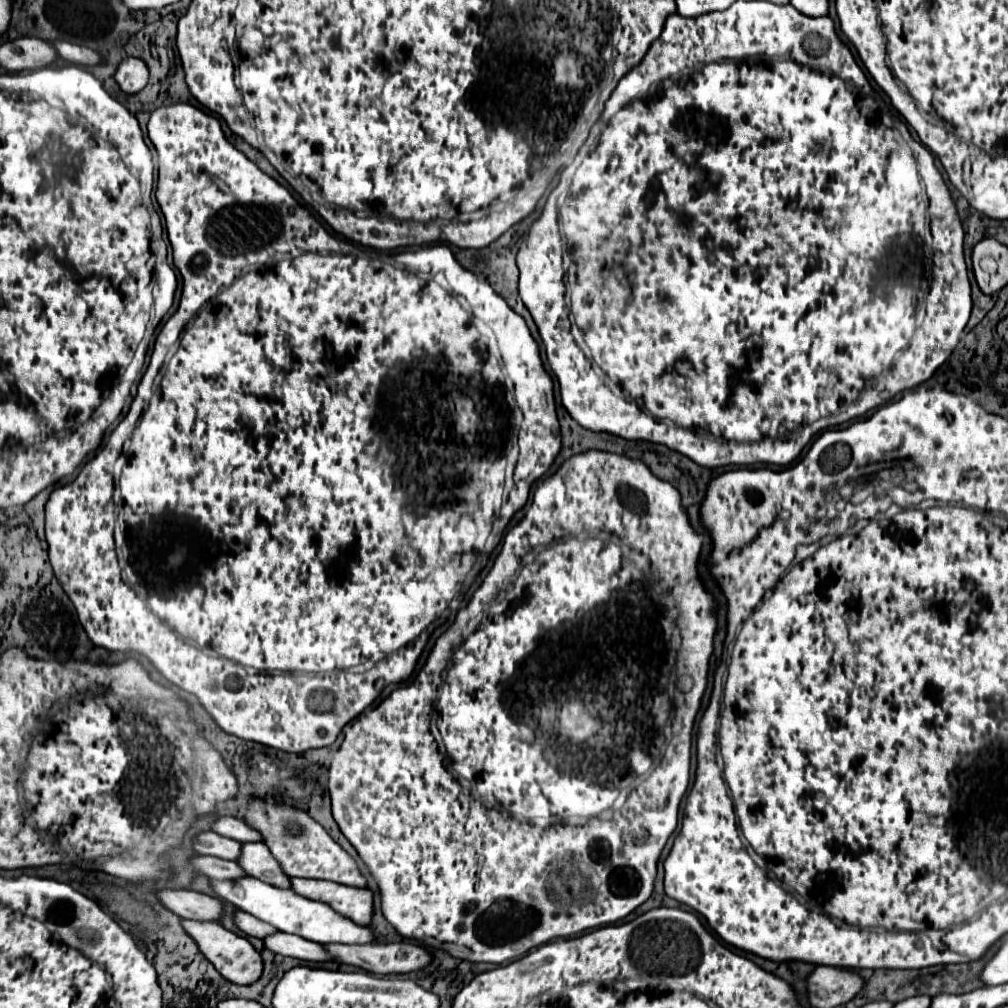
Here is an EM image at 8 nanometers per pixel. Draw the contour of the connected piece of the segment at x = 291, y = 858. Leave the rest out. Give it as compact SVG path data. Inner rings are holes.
M247 798L247 814L243 820L249 826L255 826L255 830L263 834L265 844L279 860L287 876L319 878L319 880L331 880L337 884L349 884L359 888L367 886L367 880L361 874L357 862L307 812L297 810L295 806L279 806L279 804L267 804L263 800Z

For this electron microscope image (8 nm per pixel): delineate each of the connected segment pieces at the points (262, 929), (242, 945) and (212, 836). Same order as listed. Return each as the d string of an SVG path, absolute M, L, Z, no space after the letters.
M237 912L237 914L235 914L235 922L237 922L237 926L239 926L245 934L255 936L255 938L259 938L259 940L263 940L263 938L267 938L267 936L271 936L271 934L277 932L275 926L269 926L269 924L257 920L255 916L247 914L247 912Z
M183 920L183 926L187 930L187 934L199 944L201 952L205 954L205 958L217 968L217 972L221 976L225 976L229 982L237 984L237 986L249 986L253 982L257 982L261 978L263 972L263 960L259 956L259 952L249 944L247 938L237 936L229 930L225 930L221 924L217 922L195 922L195 920Z
M203 832L193 840L193 848L199 854L209 854L225 860L237 860L241 856L241 842L225 838L217 832Z

